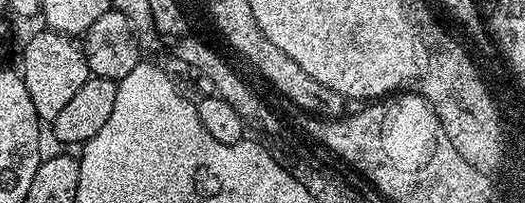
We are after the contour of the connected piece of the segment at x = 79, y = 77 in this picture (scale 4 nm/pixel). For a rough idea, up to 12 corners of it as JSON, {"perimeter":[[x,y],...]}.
{"perimeter":[[48,28],[19,73],[45,124],[91,76],[84,45]]}

